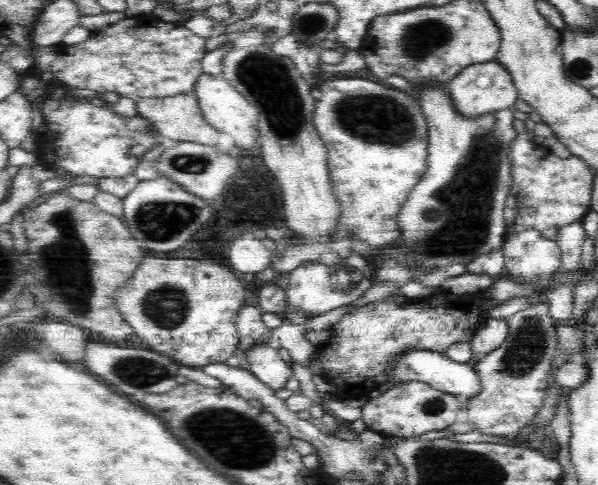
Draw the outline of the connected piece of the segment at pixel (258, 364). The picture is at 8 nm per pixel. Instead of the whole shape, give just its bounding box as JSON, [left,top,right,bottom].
[246,341,294,390]

